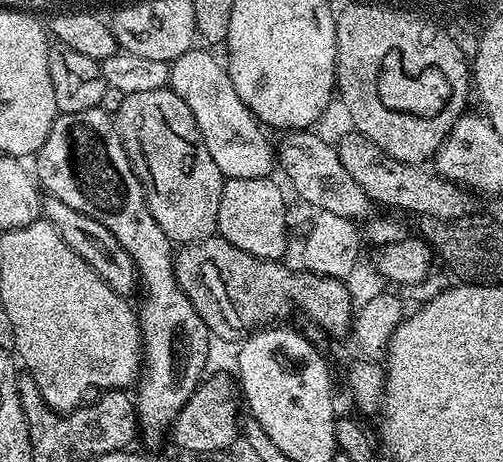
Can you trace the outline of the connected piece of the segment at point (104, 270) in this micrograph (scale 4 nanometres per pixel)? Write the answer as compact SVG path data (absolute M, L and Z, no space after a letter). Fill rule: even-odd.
M51 195L44 197L43 216L55 226L55 230L59 230L63 242L67 242L67 246L71 246L71 250L75 250L75 254L79 254L79 258L83 258L83 262L87 262L87 266L91 266L91 270L95 270L95 274L99 274L99 278L103 278L103 282L115 290L115 294L129 298L133 291L138 291L139 277L135 262L127 250L119 246L119 238L115 238L115 234L111 234L103 222L87 218L87 214L74 210L72 206L67 206L67 202L59 202L59 198Z

